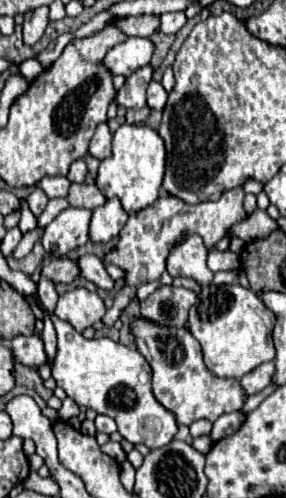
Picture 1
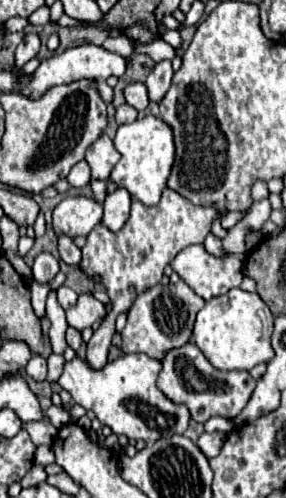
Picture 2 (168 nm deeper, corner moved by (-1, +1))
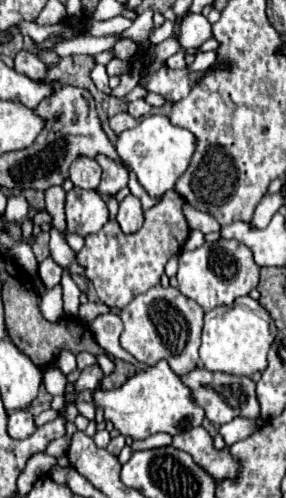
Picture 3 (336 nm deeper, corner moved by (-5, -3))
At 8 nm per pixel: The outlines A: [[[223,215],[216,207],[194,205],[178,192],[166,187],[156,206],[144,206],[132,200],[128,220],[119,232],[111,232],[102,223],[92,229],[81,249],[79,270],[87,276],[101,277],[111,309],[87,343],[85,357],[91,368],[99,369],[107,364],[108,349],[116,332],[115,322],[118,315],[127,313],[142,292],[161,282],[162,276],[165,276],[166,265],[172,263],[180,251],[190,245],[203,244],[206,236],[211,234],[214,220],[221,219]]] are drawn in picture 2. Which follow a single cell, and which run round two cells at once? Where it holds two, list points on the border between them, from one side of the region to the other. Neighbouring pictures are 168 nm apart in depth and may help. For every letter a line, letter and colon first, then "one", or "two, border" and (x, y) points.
A: one

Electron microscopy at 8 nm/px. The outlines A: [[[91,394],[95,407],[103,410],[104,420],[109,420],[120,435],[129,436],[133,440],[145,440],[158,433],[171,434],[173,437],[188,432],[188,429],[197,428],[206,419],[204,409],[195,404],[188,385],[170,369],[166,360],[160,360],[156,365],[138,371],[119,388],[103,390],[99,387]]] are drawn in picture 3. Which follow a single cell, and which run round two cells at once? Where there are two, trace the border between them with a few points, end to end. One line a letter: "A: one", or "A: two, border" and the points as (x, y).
A: one

